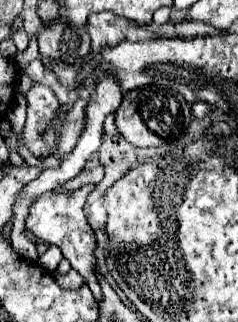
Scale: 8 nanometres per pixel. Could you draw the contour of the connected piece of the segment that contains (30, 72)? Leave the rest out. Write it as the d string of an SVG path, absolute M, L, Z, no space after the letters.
M40 58L35 59L23 69L23 72L27 74L33 81L41 82L45 73L45 66Z

